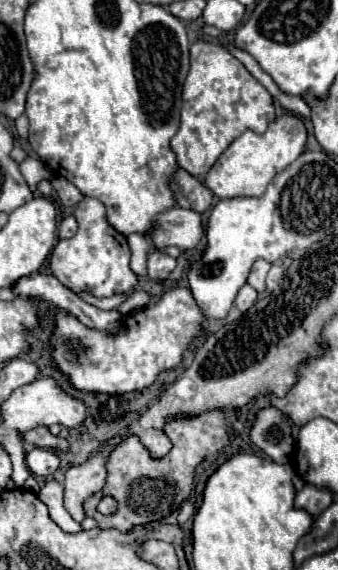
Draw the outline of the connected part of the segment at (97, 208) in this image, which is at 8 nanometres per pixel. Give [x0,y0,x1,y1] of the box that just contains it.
[50,197,138,297]

